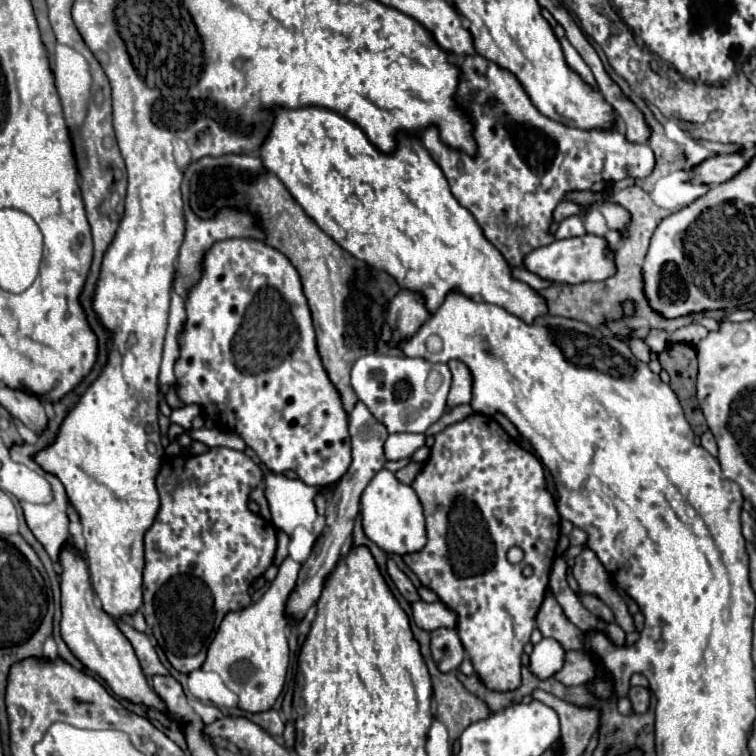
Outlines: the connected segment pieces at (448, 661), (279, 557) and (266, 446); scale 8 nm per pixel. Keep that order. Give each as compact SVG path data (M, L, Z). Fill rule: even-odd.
M436 629L432 631L432 659L442 673L454 671L464 659L464 647L456 629Z
M279 530L277 532L277 551L274 558L274 564L276 566L279 566L288 556L289 540L289 536L283 531Z
M226 239L220 243L214 243L206 253L204 253L204 271L200 281L188 291L186 297L186 321L184 327L178 335L178 345L180 345L180 357L176 359L174 365L174 373L176 373L176 393L180 397L180 401L184 405L200 405L208 417L216 417L216 423L220 423L220 415L222 415L222 427L232 429L234 433L238 433L246 445L250 449L254 449L254 453L260 457L260 461L276 475L292 469L298 473L298 477L312 487L326 487L330 483L340 481L340 477L348 471L350 467L350 437L348 437L348 417L342 409L342 401L340 395L336 391L336 387L330 383L322 363L320 363L320 355L316 351L316 339L314 339L314 327L312 327L312 317L310 317L310 309L306 303L306 297L302 293L302 285L300 285L300 277L298 271L292 267L292 263L274 247L268 247L266 243L258 241L258 239ZM256 275L264 275L266 277L266 287L258 289L258 291L250 291L248 289L248 281Z

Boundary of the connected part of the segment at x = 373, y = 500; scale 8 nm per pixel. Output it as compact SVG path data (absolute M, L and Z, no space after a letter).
M388 469L378 471L364 489L364 495L360 497L360 513L364 533L386 553L406 555L412 551L420 551L426 545L426 527L418 495L410 485L400 483Z

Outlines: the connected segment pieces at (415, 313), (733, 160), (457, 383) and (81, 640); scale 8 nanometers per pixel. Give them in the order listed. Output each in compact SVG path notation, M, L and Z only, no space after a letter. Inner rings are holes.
M400 289L400 293L392 299L388 311L388 323L398 337L410 337L418 331L418 327L430 317L428 307L424 303L424 295L408 289Z
M728 151L720 153L714 157L708 157L704 163L696 165L692 171L692 181L694 183L708 183L708 185L718 185L728 179L734 179L748 163L752 157L740 153L740 151Z
M448 361L452 371L452 387L448 395L448 407L470 403L472 399L472 375L462 361Z
M68 541L62 547L58 563L62 567L62 573L60 573L60 585L62 585L60 633L62 633L62 639L66 641L68 649L76 655L76 659L86 669L100 675L108 683L108 687L114 691L114 695L168 715L168 711L164 711L164 703L160 703L160 695L156 695L150 681L144 679L144 671L142 671L140 663L136 663L136 653L132 651L132 645L128 643L128 639L124 639L122 631L114 623L114 619L96 605L86 559L74 541Z

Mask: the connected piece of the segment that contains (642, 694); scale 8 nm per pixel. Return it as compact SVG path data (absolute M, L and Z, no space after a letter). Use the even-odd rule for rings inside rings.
M630 687L630 703L634 713L646 713L648 705L650 705L650 691L646 687Z

